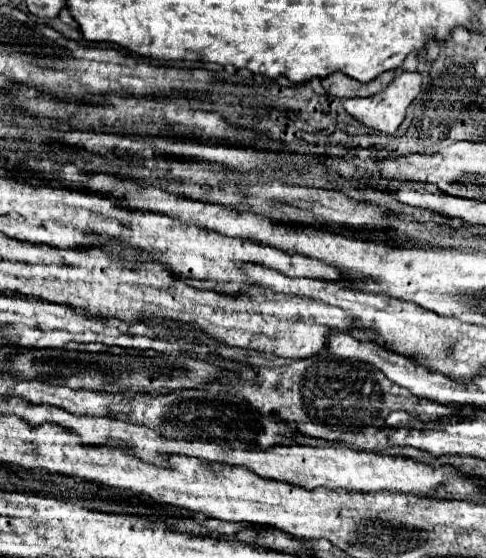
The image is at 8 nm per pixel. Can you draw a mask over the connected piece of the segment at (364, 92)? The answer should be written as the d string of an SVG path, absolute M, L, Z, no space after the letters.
M393 70L379 74L371 82L351 80L347 74L335 72L335 74L327 76L327 78L323 78L321 84L323 84L325 92L329 92L329 94L337 94L339 98L353 98L353 96L373 96L373 94L381 92L393 78L395 78Z

